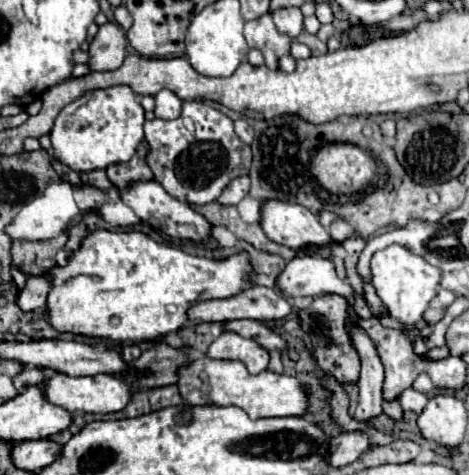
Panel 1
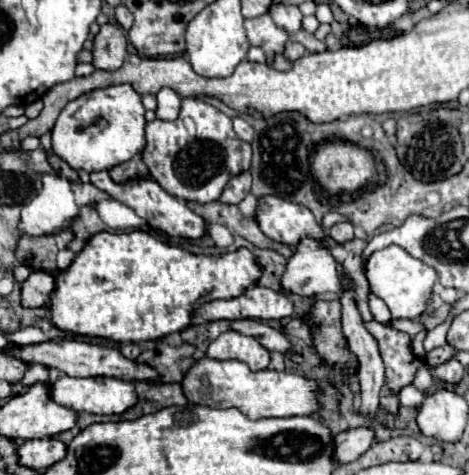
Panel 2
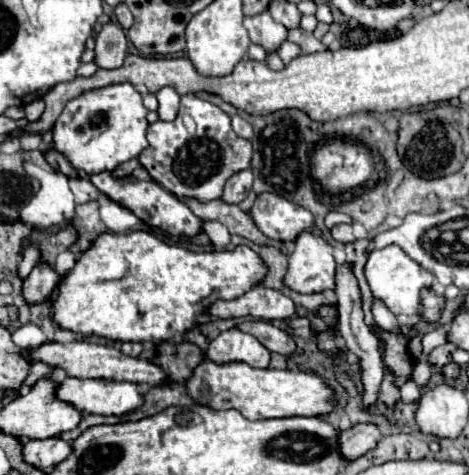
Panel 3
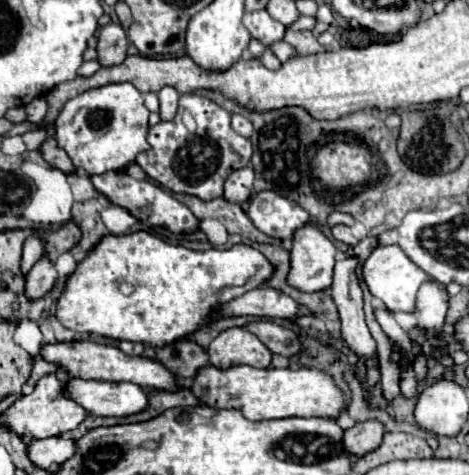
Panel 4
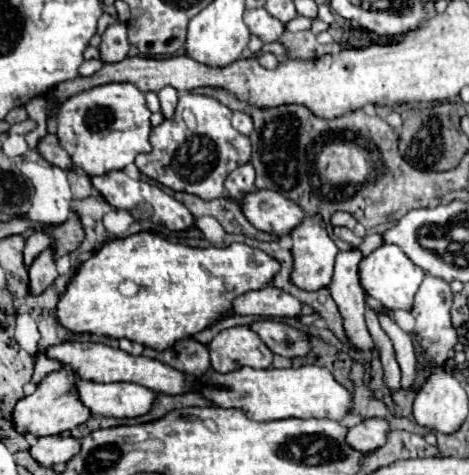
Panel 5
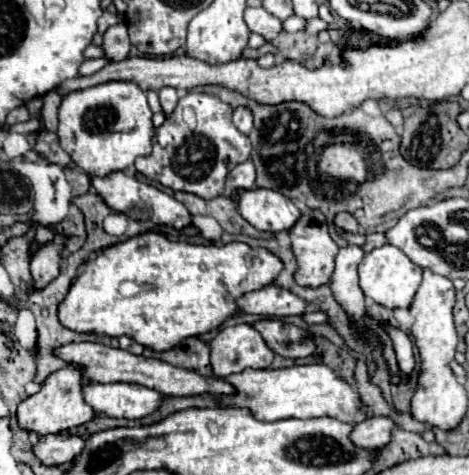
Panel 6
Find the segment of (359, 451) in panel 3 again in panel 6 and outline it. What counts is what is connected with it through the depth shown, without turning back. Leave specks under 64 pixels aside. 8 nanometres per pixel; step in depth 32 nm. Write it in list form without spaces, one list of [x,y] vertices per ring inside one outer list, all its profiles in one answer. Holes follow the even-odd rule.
[[[368,416],[358,422],[350,434],[352,442],[360,448],[384,448],[396,430],[396,422],[388,416]]]

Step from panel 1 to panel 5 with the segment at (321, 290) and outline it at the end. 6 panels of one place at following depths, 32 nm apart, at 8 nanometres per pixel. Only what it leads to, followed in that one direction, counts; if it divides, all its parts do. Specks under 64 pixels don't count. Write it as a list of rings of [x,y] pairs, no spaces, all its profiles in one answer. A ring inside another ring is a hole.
[[[306,214],[304,220],[290,232],[292,238],[292,254],[294,254],[294,272],[292,282],[302,290],[318,290],[330,284],[334,258],[338,254],[338,246],[326,232],[326,224],[320,214]]]

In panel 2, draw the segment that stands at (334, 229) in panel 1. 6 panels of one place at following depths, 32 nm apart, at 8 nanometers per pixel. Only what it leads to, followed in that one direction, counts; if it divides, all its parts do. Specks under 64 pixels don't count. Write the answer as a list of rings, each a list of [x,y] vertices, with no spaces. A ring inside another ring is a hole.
[[[340,222],[340,224],[334,224],[328,232],[330,232],[330,236],[332,236],[336,242],[340,242],[340,244],[350,242],[350,240],[354,238],[354,230],[352,230],[352,224],[350,224],[350,222]]]

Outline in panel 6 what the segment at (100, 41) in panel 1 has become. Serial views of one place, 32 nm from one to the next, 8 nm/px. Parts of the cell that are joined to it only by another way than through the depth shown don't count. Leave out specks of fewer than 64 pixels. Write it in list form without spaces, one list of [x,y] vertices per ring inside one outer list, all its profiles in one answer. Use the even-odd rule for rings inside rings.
[[[126,24],[110,26],[110,28],[104,32],[104,42],[102,42],[104,56],[110,58],[112,62],[118,62],[118,60],[128,58],[130,46],[132,46],[132,44],[130,44],[130,40],[128,40],[128,27]]]

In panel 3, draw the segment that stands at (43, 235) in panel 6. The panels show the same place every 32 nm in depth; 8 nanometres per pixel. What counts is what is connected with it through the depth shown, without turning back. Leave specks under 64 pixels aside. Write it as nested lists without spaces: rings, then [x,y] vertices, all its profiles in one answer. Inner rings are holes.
[[[34,242],[26,244],[26,248],[22,250],[22,258],[18,262],[18,274],[20,278],[26,278],[30,274],[30,270],[40,262],[40,250],[36,248]]]

